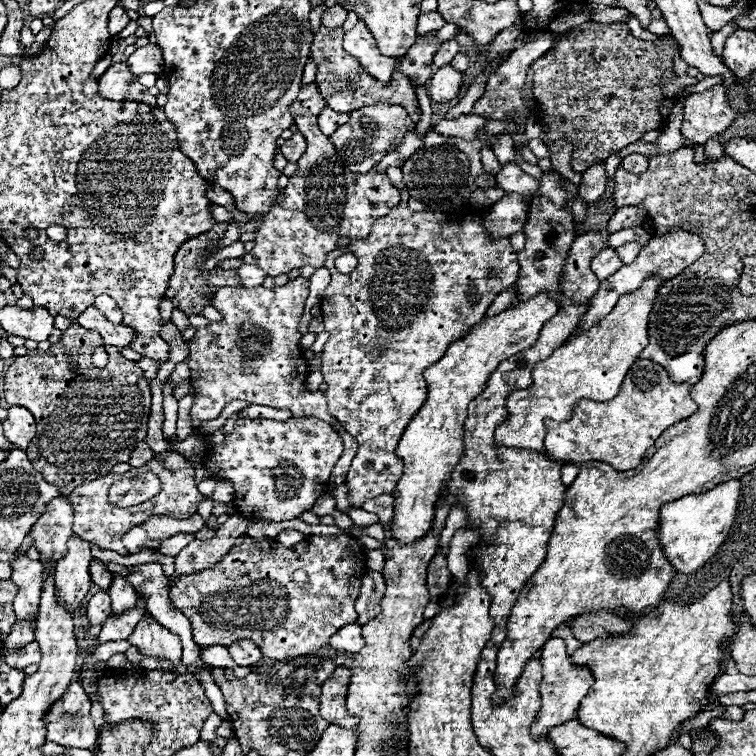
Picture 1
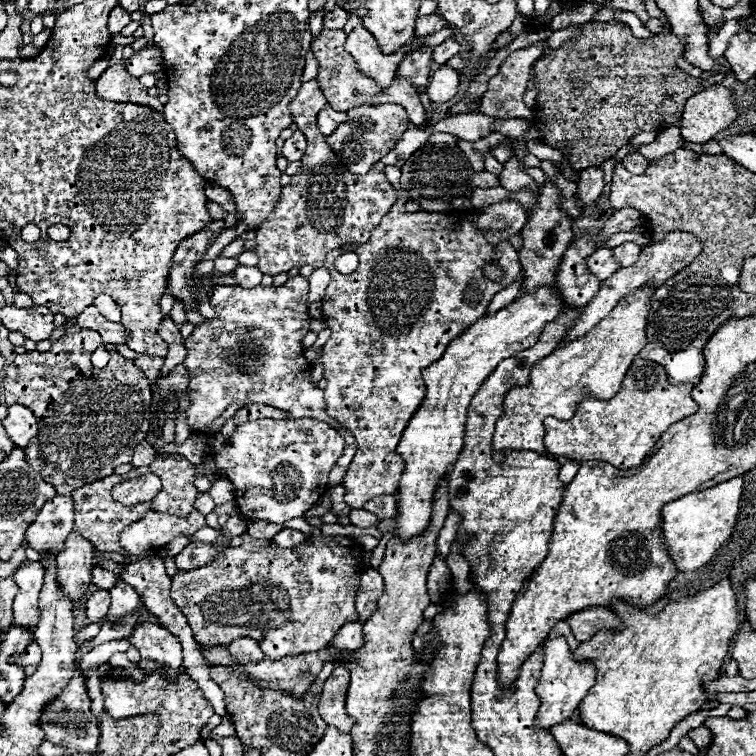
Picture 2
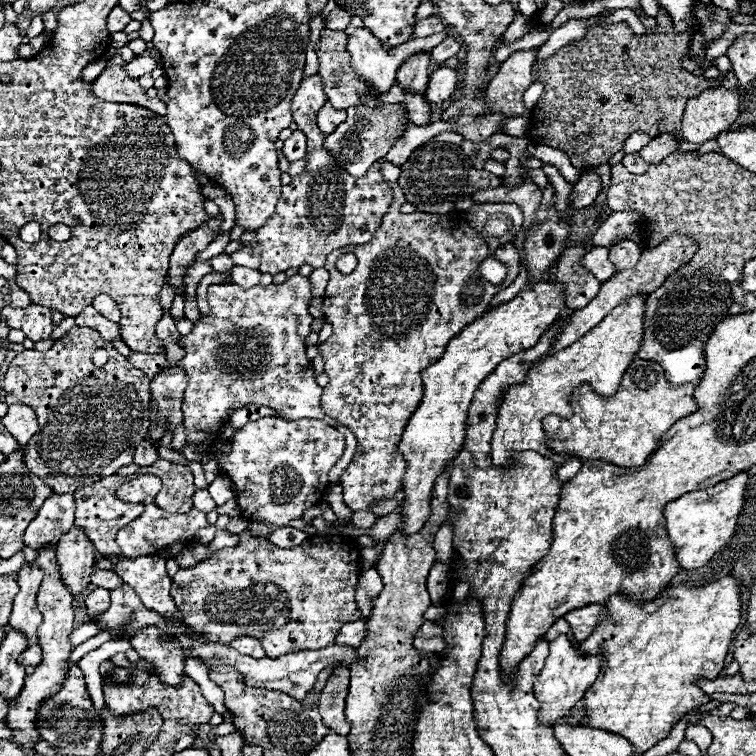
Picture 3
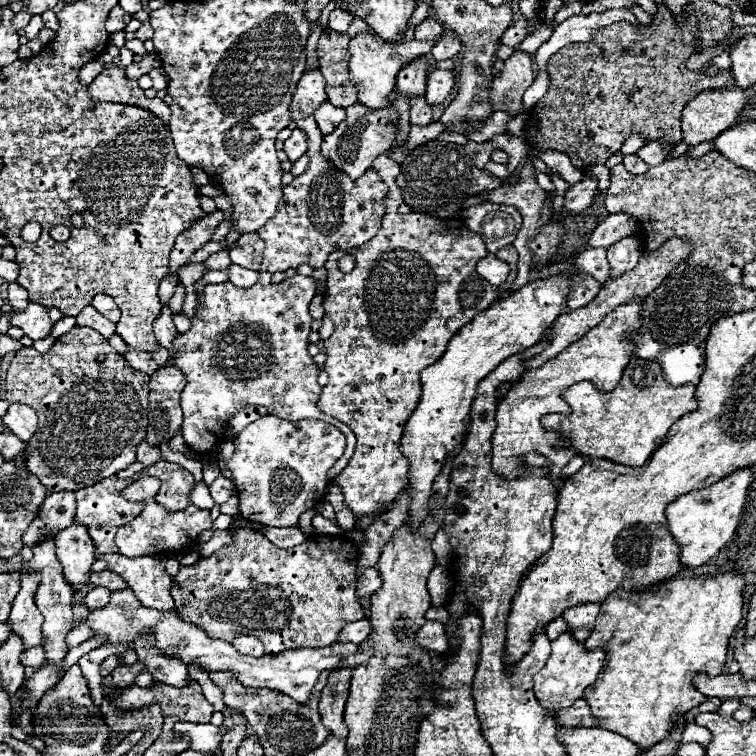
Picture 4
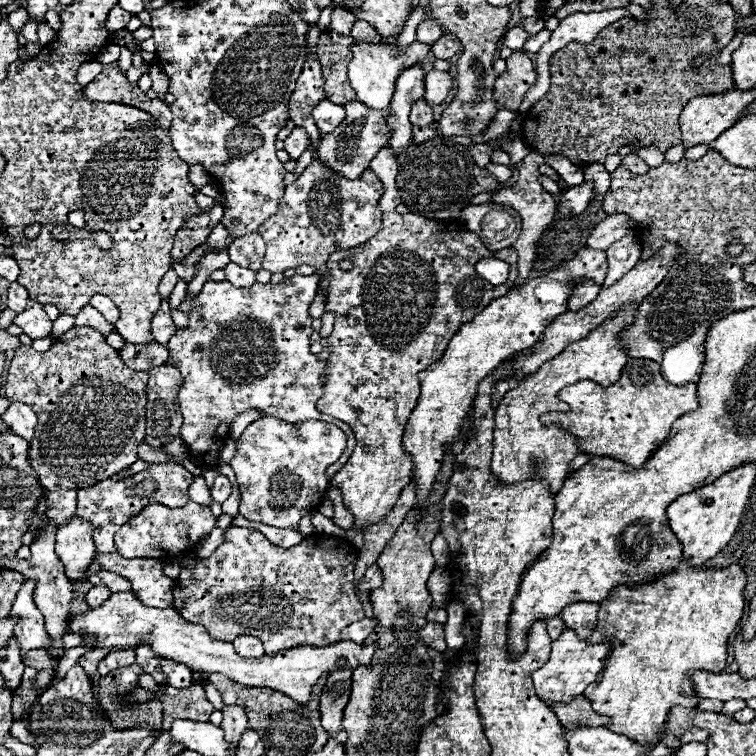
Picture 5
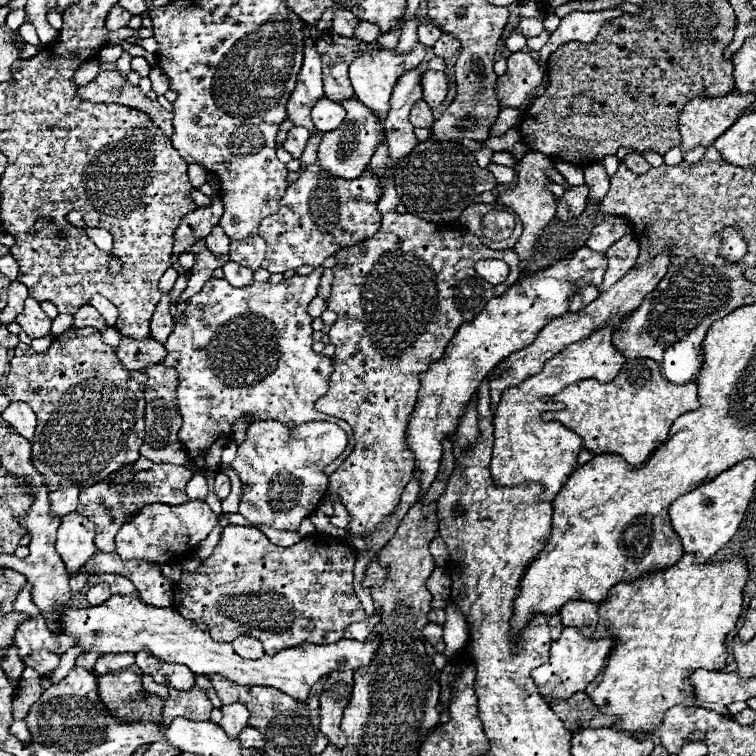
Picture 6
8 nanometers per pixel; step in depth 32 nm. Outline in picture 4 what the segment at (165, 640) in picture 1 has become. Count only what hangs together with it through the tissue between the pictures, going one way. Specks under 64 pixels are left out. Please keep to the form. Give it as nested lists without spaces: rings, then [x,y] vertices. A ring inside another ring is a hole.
[[[146,632],[142,636],[138,636],[134,640],[134,650],[138,652],[138,660],[146,664],[146,670],[162,684],[170,684],[176,688],[186,686],[188,680],[188,672],[186,672],[186,664],[176,658],[176,656],[168,656],[162,654],[156,648],[154,642],[154,632]]]

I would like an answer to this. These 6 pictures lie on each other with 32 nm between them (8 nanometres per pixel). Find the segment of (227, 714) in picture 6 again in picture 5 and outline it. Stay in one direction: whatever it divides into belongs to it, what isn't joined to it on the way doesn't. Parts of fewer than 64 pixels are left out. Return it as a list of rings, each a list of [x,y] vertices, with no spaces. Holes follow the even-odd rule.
[[[224,706],[222,714],[224,714],[224,720],[222,720],[220,726],[224,730],[224,740],[230,746],[236,746],[240,742],[242,734],[248,728],[246,712],[242,708],[238,708],[238,706]]]

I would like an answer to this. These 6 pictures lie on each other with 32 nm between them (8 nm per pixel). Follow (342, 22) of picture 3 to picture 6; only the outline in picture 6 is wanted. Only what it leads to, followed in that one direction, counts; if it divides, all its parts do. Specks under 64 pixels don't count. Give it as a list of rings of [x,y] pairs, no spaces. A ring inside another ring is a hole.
[[[334,10],[334,16],[332,16],[332,32],[340,34],[340,36],[352,36],[354,32],[354,26],[358,24],[358,18],[348,12],[348,10]]]

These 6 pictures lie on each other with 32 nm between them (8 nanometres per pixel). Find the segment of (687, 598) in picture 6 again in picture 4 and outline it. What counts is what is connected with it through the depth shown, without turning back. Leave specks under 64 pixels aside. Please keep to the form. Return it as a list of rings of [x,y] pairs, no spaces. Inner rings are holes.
[[[734,570],[712,576],[712,578],[672,578],[658,586],[656,592],[642,592],[630,594],[626,590],[612,592],[602,602],[602,612],[598,616],[598,624],[590,638],[586,638],[584,648],[604,648],[606,650],[606,664],[598,682],[594,682],[584,692],[584,700],[590,706],[592,716],[596,718],[598,728],[606,728],[610,732],[622,734],[624,738],[632,740],[640,750],[648,750],[660,740],[664,740],[670,732],[670,724],[676,712],[688,712],[702,702],[708,700],[702,692],[694,686],[696,674],[718,676],[722,674],[728,642],[734,634],[734,628],[742,620],[742,590],[744,578],[738,576]]]

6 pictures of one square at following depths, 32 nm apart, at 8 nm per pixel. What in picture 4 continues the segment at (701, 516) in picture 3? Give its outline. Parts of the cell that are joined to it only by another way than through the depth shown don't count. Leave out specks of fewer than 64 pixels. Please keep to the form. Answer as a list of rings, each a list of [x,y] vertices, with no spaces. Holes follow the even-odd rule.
[[[742,468],[732,476],[724,478],[722,482],[716,482],[704,490],[692,490],[666,506],[668,530],[676,540],[676,544],[680,546],[680,562],[686,568],[698,568],[706,564],[734,536],[740,512],[746,502],[750,478],[752,478],[752,470]]]

